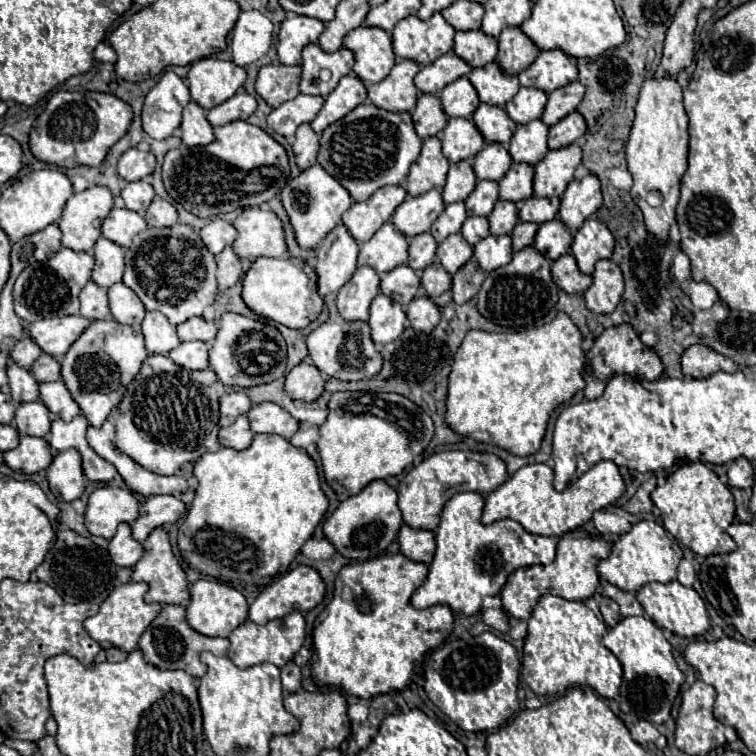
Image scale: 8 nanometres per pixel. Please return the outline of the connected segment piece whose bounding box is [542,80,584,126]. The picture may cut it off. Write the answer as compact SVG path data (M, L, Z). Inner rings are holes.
M578 80L566 84L564 88L554 90L548 96L548 102L546 102L546 108L542 114L542 122L546 126L552 126L558 120L562 120L564 116L572 114L578 108L578 104L582 102L582 96L584 96L584 86Z

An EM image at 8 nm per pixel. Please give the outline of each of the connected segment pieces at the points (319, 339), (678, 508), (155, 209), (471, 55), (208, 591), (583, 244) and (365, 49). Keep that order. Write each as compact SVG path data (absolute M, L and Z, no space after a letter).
M326 322L306 338L306 346L314 366L338 380L364 380L364 376L370 378L382 368L382 356L370 340L370 326L366 322Z
M702 462L680 466L668 476L664 486L658 486L650 494L650 498L662 512L664 528L694 554L710 556L736 550L736 542L726 532L726 528L734 520L734 496Z
M154 198L154 202L148 206L144 220L148 222L150 228L166 228L178 222L176 208L170 202L164 202L160 198Z
M482 30L456 32L454 36L454 54L472 68L482 68L494 62L496 52L498 52L498 40L486 36Z
M202 578L202 580L194 582L190 586L190 596L192 598L190 598L190 606L186 608L186 622L190 624L192 630L196 630L196 632L200 632L204 636L228 638L230 632L234 628L238 628L240 624L244 624L246 618L248 618L246 598L238 590L226 586L226 584L218 582L218 580L204 580Z
M590 218L574 234L570 252L576 258L578 270L582 274L592 274L594 264L598 260L612 256L612 252L614 252L614 236L610 234L610 230L602 222L598 222L596 218Z
M362 24L344 36L344 46L354 52L354 74L362 82L380 82L396 64L392 38L380 28Z

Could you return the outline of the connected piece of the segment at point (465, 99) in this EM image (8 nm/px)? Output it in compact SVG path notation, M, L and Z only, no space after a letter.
M466 76L448 84L440 94L442 110L450 118L470 118L476 106L480 104L478 94Z

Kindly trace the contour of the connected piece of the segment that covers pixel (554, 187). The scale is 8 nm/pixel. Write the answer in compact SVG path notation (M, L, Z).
M570 144L560 150L550 150L542 162L534 166L534 196L538 198L560 198L574 176L576 166L582 160L582 150Z

